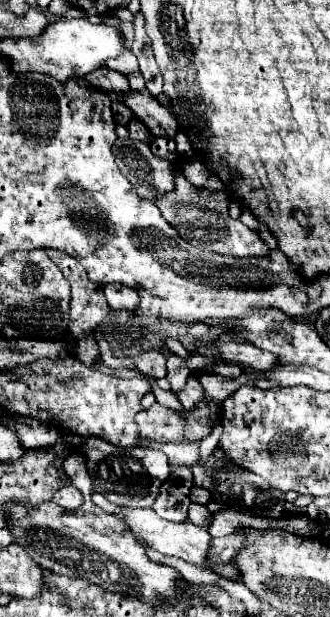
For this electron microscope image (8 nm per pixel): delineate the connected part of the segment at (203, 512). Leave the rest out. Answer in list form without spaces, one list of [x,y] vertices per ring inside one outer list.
[[[193,501],[188,508],[188,518],[195,525],[204,527],[206,529],[209,528],[208,524],[211,523],[211,513],[207,507]]]

